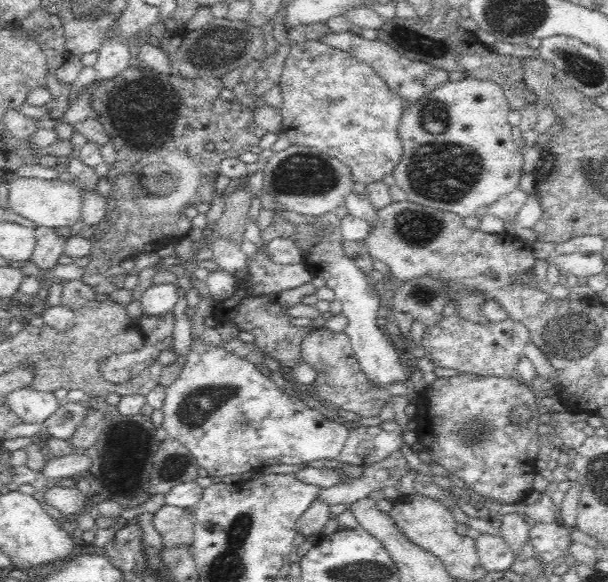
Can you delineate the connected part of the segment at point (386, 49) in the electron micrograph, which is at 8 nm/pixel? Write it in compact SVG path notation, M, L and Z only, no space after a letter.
M355 29L340 33L330 32L329 34L325 34L325 36L321 36L319 41L335 50L349 53L355 60L371 65L375 73L385 81L385 84L387 84L391 90L399 93L399 96L403 98L405 103L413 103L415 100L423 98L427 92L431 92L431 89L446 83L449 78L449 72L446 70L433 68L424 62L409 60L409 58L399 55L395 49L379 41L379 39L368 40L358 36L357 30Z

